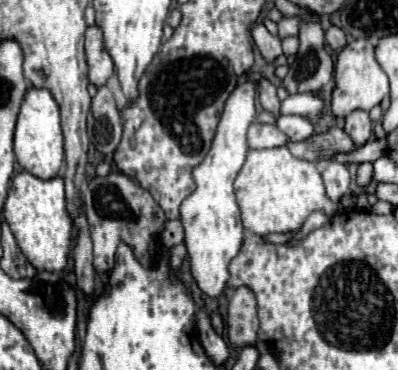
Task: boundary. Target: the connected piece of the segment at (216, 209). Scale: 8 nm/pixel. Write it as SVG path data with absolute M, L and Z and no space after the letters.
M242 82L232 90L220 114L220 122L212 138L210 150L204 156L204 160L192 170L196 190L180 206L180 220L184 226L184 244L188 248L192 276L198 282L200 290L212 298L224 292L226 282L230 278L228 264L240 252L240 246L242 246L244 228L242 228L240 210L236 204L232 184L248 154L246 132L256 116L254 100L256 100L256 84L252 82Z

